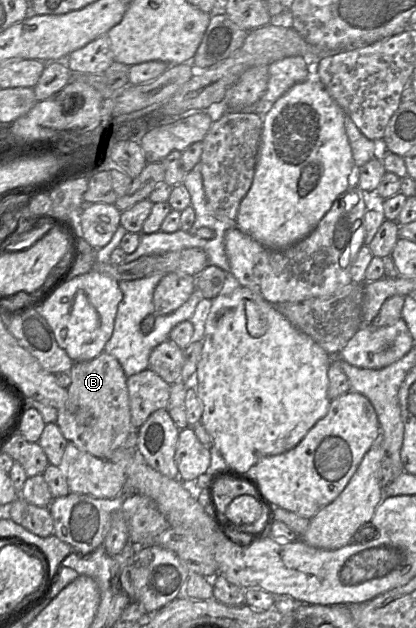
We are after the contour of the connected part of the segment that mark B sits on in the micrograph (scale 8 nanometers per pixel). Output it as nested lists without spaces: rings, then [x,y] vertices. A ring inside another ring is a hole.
[[[106,352],[98,357],[74,363],[69,371],[71,384],[67,388],[66,409],[57,409],[56,424],[64,438],[80,451],[97,458],[109,460],[118,448],[137,448],[137,431],[131,422],[130,403],[127,389],[127,376],[118,360]],[[76,408],[90,409],[93,422],[80,424],[75,417]]]

